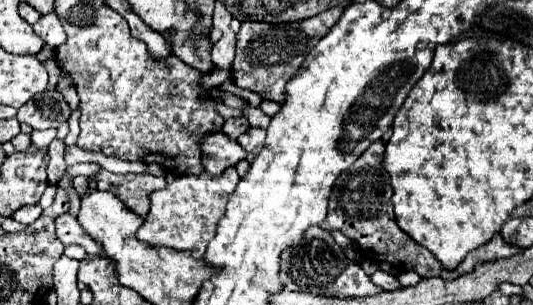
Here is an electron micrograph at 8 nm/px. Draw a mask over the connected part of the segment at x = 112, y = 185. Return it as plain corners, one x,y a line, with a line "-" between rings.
99,170
95,174
97,190
111,190
127,210
145,216
149,212
149,194
165,188
165,178
157,178
151,174
111,174
107,170

